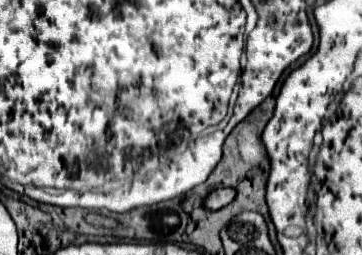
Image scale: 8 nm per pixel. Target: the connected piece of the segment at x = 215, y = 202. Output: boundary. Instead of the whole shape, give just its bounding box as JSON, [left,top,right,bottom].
[203,188,235,210]

